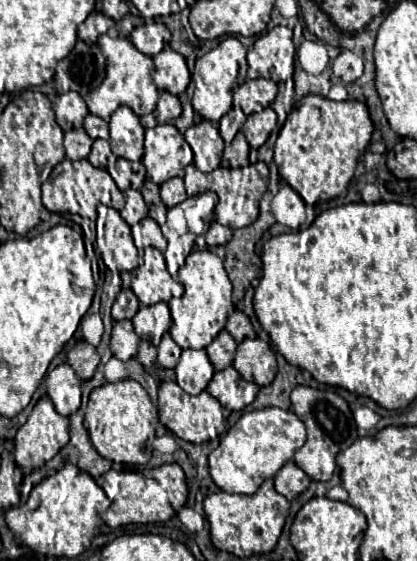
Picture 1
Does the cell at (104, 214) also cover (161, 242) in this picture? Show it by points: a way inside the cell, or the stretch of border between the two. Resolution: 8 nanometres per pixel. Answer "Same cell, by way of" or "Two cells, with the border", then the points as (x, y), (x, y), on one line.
Two cells, with the border (131, 226), (133, 241), (138, 249), (141, 258)

